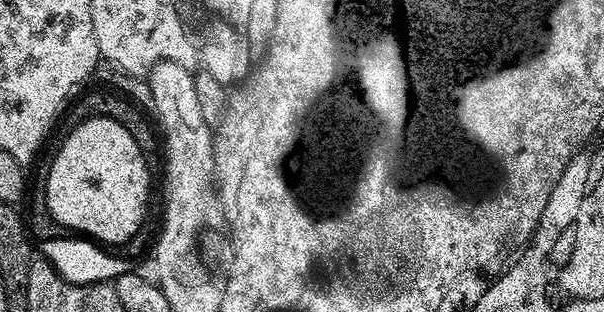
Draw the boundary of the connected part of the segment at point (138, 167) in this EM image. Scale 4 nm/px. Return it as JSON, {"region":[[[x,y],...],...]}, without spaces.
{"region":[[[85,116],[81,125],[76,125],[68,133],[68,138],[60,145],[60,150],[56,153],[56,158],[52,161],[52,166],[48,169],[48,178],[44,181],[44,201],[48,204],[48,213],[60,225],[65,225],[65,230],[75,231],[77,234],[83,235],[85,238],[91,239],[96,243],[103,243],[105,246],[114,247],[112,245],[120,245],[123,241],[128,241],[140,229],[140,224],[144,221],[144,216],[148,213],[148,161],[145,150],[138,147],[138,143],[134,139],[134,135],[130,135],[130,131],[126,131],[126,127],[122,127],[122,123],[118,123],[109,117],[90,117]]]}

